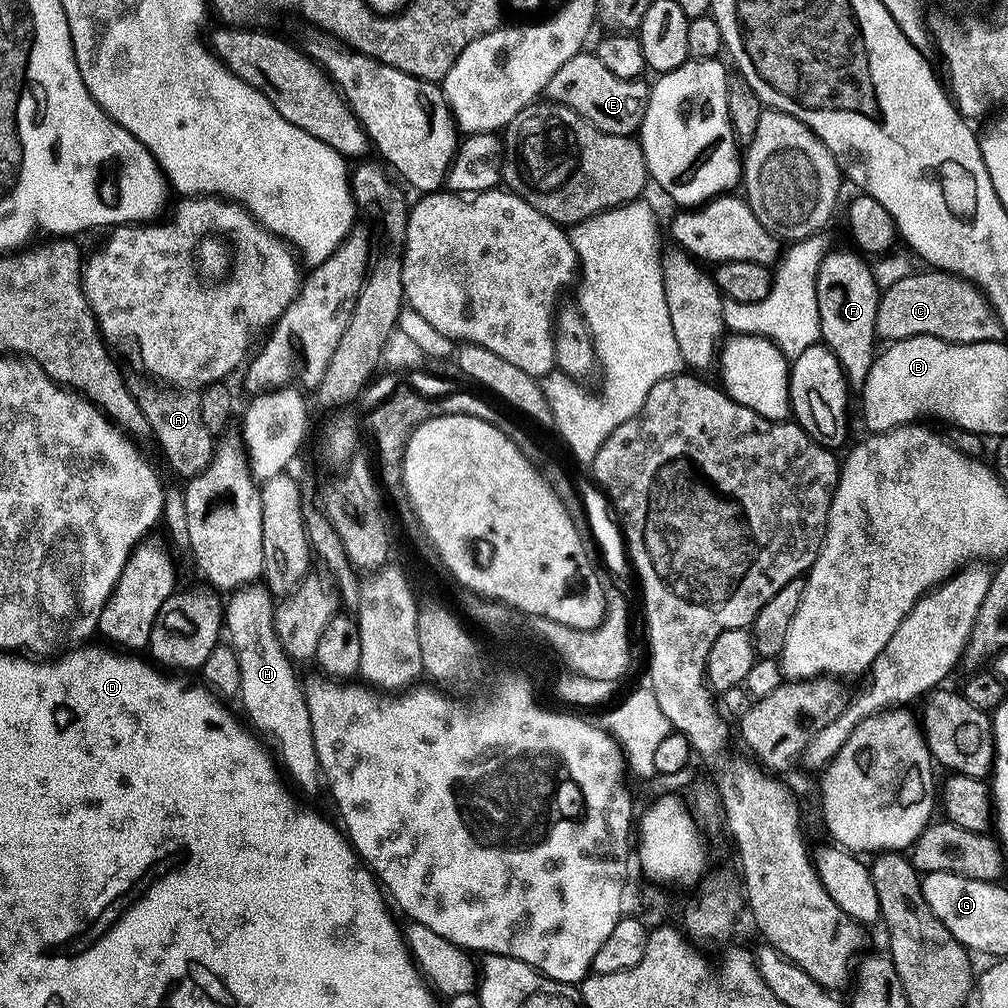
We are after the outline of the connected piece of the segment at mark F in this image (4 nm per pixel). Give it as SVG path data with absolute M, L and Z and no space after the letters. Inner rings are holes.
M836 251L825 256L820 266L819 285L830 284L830 294L826 292L821 295L821 341L843 366L849 387L862 390L878 350L876 344L878 345L882 287L880 288L871 268L859 253Z

